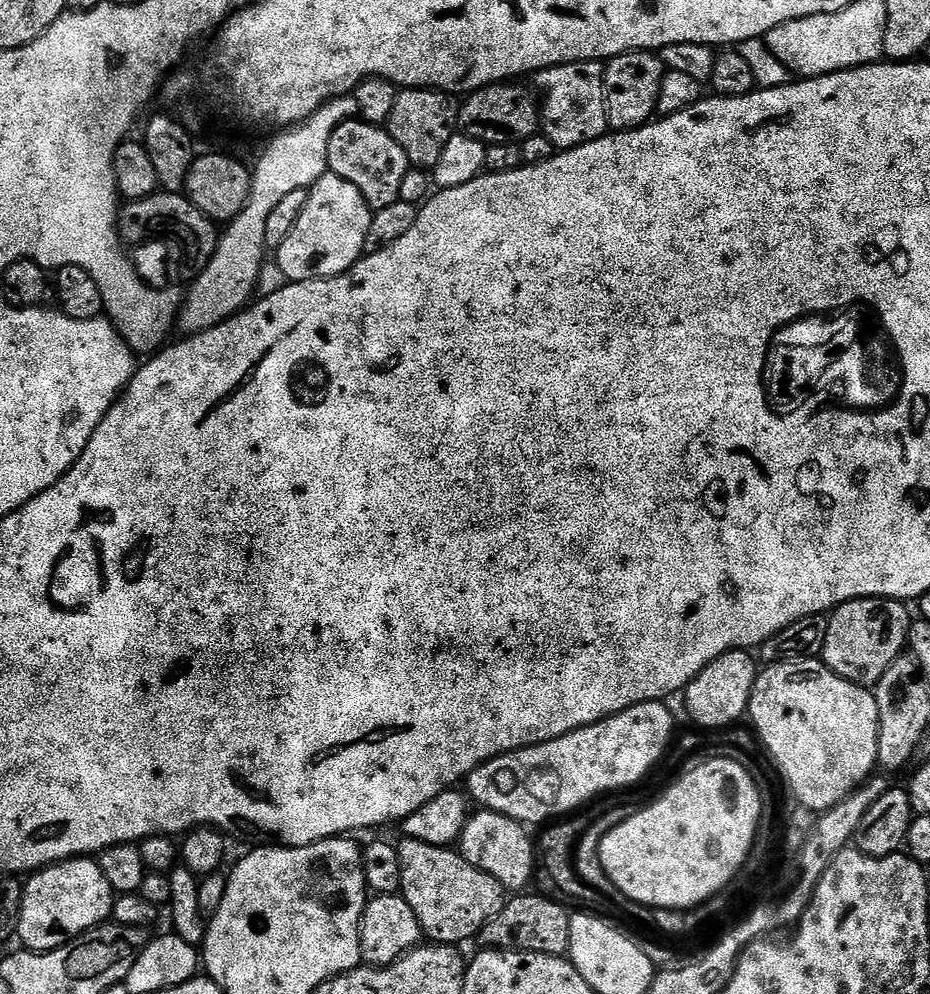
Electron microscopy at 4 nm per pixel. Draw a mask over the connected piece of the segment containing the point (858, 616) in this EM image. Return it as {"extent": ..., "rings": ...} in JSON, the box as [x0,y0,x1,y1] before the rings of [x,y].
{"extent":[822,596,913,686],"rings":[[[883,596],[839,604],[828,616],[826,646],[822,653],[828,669],[851,684],[874,686],[878,683],[882,674],[886,674],[888,667],[905,651],[913,622],[908,608],[905,601],[886,600]]]}

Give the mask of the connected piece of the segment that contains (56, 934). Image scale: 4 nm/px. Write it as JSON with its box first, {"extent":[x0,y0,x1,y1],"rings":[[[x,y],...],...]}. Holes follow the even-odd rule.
{"extent":[18,858,114,952],"rings":[[[92,858],[62,860],[27,877],[20,903],[18,940],[30,952],[49,952],[69,944],[75,936],[105,923],[112,915],[114,893],[106,874]],[[28,880],[28,884],[27,884]]]}

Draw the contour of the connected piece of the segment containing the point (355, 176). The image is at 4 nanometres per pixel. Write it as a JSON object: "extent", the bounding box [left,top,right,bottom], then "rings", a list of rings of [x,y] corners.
{"extent":[328,118,410,212],"rings":[[[353,118],[343,120],[330,134],[330,150],[328,151],[329,173],[338,178],[346,178],[366,198],[373,212],[382,210],[400,199],[402,178],[406,178],[410,165],[406,158],[406,150],[394,142],[387,127],[368,124],[365,120]]]}

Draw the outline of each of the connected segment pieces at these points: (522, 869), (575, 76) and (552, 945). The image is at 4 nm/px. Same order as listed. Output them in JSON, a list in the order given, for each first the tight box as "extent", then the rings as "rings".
[{"extent":[458,810,538,890],"rings":[[[476,810],[469,815],[466,826],[462,830],[458,841],[458,851],[461,856],[470,862],[470,866],[478,866],[486,874],[498,878],[506,890],[524,890],[532,880],[532,871],[538,868],[538,852],[534,847],[534,840],[528,837],[529,829],[521,824],[519,820],[511,820],[510,817],[500,812],[489,812],[487,810]]]},{"extent":[534,60,609,150],"rings":[[[579,60],[559,64],[535,73],[534,80],[537,84],[535,87],[542,97],[540,100],[542,135],[550,138],[550,142],[557,150],[589,144],[602,138],[609,131],[604,93],[604,64],[601,61]]]},{"extent":[478,894,572,956],"rings":[[[516,894],[513,898],[505,899],[502,910],[482,926],[478,937],[479,943],[488,950],[499,950],[502,952],[537,952],[547,956],[568,956],[568,947],[570,946],[570,922],[572,916],[556,900],[551,900],[548,896],[524,896],[528,894]]]}]

